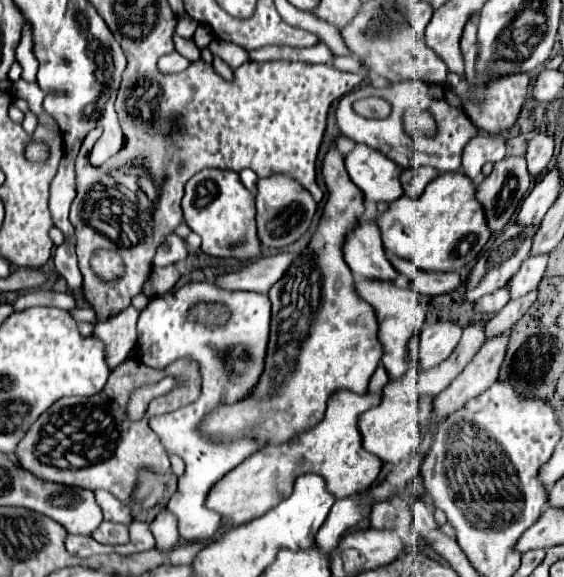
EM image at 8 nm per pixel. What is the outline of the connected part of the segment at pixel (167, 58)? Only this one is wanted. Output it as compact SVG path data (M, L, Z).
M173 51L169 55L163 55L159 59L159 71L161 73L179 73L187 67L189 67L189 61L185 57L181 57L177 51Z

